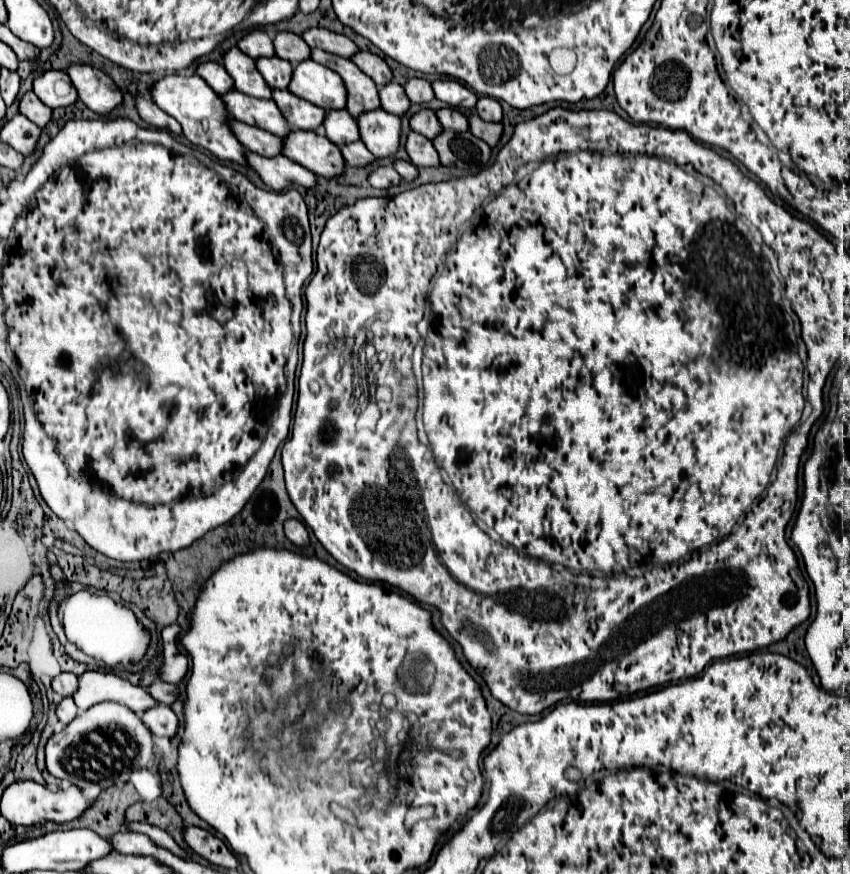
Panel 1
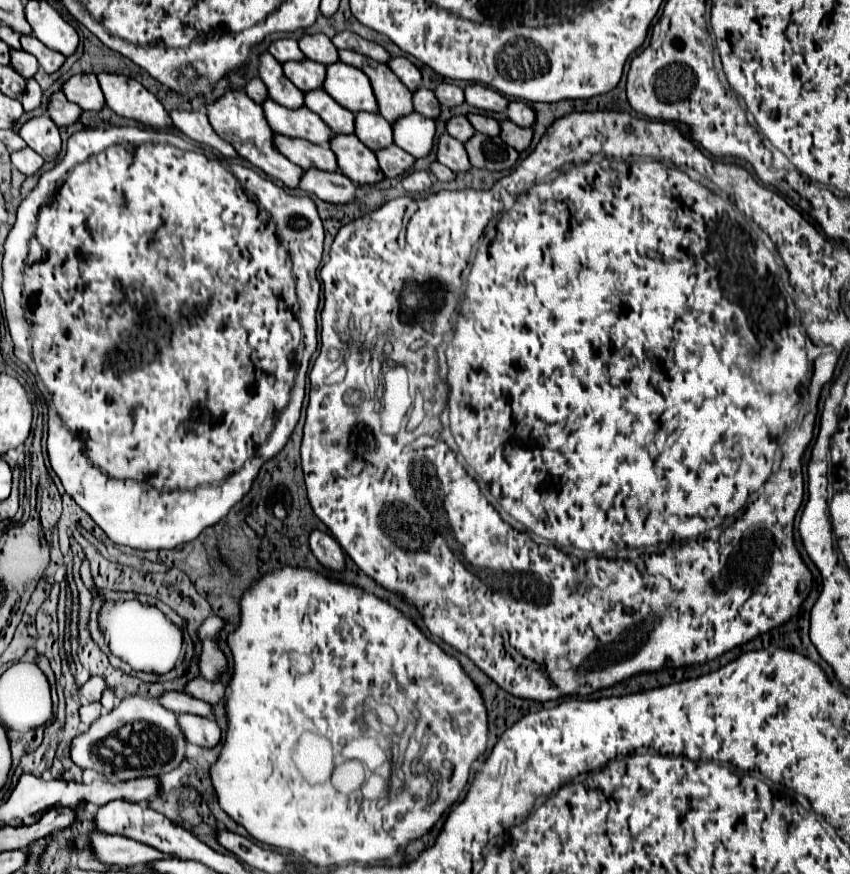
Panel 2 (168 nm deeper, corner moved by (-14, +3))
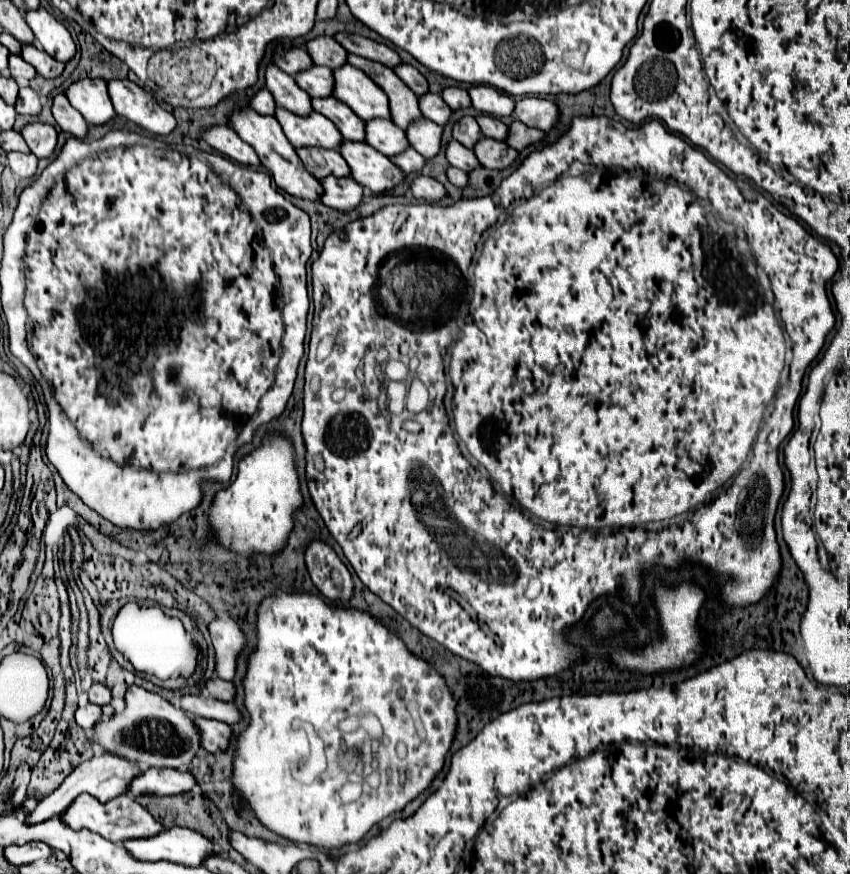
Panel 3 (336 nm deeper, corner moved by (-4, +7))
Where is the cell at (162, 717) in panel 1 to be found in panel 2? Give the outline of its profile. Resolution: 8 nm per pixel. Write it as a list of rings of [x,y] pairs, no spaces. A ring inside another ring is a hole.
[[[178,715],[178,723],[188,739],[188,743],[194,743],[198,747],[216,747],[222,739],[222,731],[216,721],[198,717],[198,715]]]

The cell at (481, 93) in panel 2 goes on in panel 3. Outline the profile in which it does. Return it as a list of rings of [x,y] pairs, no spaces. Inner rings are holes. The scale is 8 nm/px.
[[[472,85],[468,89],[472,107],[478,109],[480,113],[490,113],[496,117],[506,117],[512,115],[514,109],[514,99],[488,87],[488,85]]]

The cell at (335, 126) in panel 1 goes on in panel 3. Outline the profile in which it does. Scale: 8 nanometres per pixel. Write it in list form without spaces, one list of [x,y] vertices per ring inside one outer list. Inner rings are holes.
[[[370,119],[366,123],[366,143],[370,147],[374,147],[376,151],[384,153],[386,157],[398,155],[408,147],[406,135],[400,127],[396,127],[392,121],[388,119]]]

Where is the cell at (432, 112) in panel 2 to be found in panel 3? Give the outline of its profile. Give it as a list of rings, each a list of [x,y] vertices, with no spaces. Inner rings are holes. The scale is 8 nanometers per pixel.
[[[424,93],[424,97],[418,97],[418,105],[422,115],[438,125],[444,125],[452,113],[452,109],[436,93]]]

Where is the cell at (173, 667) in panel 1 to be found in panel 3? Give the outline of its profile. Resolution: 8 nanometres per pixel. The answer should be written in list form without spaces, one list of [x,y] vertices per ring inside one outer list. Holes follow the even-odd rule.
[[[218,615],[208,625],[212,645],[214,645],[214,659],[216,659],[216,675],[224,681],[230,681],[236,671],[236,655],[244,647],[246,639],[238,625],[228,615]]]

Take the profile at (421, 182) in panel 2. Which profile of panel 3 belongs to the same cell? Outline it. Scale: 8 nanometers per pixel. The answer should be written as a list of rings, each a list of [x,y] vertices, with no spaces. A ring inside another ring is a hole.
[[[418,175],[418,177],[410,183],[410,191],[412,191],[414,197],[426,199],[426,201],[430,201],[430,203],[440,201],[440,199],[446,195],[442,183],[434,181],[432,177],[426,177],[426,175]]]

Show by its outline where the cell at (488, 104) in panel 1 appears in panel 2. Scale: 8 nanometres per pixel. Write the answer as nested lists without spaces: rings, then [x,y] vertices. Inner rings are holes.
[[[512,101],[508,105],[508,117],[510,117],[510,121],[514,121],[520,127],[532,127],[536,121],[534,109],[522,101]]]

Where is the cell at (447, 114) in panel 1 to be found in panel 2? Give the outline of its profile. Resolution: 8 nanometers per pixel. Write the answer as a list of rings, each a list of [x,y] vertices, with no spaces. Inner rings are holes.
[[[470,113],[468,119],[470,119],[470,123],[474,125],[474,129],[478,133],[484,133],[484,135],[490,135],[490,137],[500,135],[500,123],[496,119],[480,115],[480,113]]]

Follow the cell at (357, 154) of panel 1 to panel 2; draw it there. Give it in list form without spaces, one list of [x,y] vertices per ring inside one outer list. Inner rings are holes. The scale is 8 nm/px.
[[[392,145],[390,149],[380,149],[376,157],[378,157],[382,173],[388,177],[400,177],[404,171],[412,169],[412,165],[416,163],[416,157],[412,157],[410,153],[406,153],[404,149],[396,145]]]

